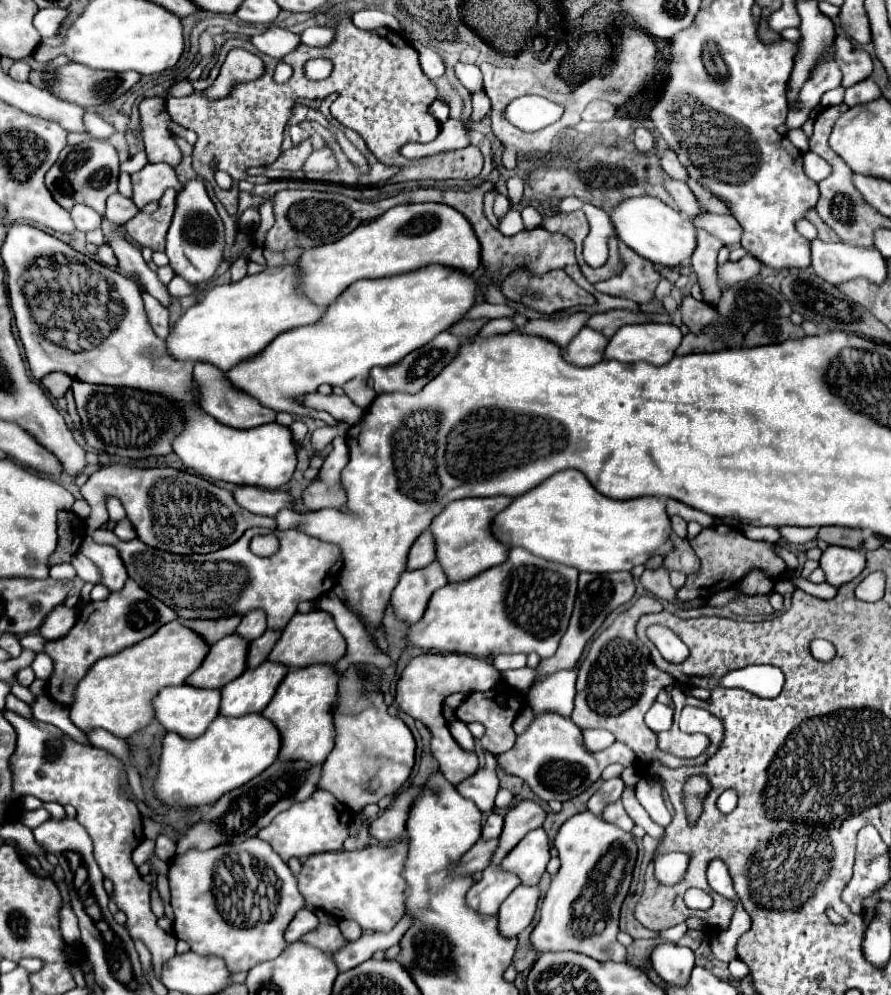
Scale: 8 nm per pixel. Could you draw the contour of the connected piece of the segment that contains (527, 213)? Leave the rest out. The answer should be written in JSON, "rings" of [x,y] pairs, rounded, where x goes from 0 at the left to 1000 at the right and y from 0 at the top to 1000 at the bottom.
{"rings":[[[598,207],[587,209],[585,217],[587,217],[587,223],[589,223],[589,229],[591,229],[591,231],[598,231],[598,229],[606,228],[609,222],[607,215],[605,215]]]}

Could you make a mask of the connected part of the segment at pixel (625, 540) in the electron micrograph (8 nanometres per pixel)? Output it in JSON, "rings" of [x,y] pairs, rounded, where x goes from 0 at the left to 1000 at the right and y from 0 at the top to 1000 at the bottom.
{"rings":[[[630,472],[623,478],[614,480],[609,486],[605,486],[600,492],[580,498],[571,511],[567,511],[562,517],[556,519],[553,537],[569,549],[585,549],[605,561],[643,569],[650,575],[670,575],[670,577],[708,573],[717,567],[724,567],[733,559],[746,559],[755,553],[755,545],[751,541],[753,523],[746,513],[746,503],[735,498],[713,503],[686,503],[672,496],[650,472]]]}

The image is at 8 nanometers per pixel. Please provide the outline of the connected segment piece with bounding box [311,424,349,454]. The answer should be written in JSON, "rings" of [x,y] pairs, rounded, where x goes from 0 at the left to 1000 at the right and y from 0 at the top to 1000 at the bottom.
{"rings":[[[380,426],[378,430],[374,430],[374,428],[363,428],[363,430],[354,432],[354,434],[349,436],[351,454],[354,454],[354,456],[363,454],[363,450],[365,450],[367,446],[371,446],[371,442],[374,442],[376,438],[385,438],[385,436],[389,434],[389,430],[392,430],[389,426]]]}

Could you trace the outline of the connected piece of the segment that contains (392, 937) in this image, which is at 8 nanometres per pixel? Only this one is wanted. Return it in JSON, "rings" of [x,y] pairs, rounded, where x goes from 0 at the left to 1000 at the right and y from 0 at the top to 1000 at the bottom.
{"rings":[[[455,919],[450,923],[450,927],[439,937],[434,937],[434,939],[430,939],[430,937],[407,939],[403,945],[392,947],[385,955],[380,955],[380,957],[374,959],[374,963],[376,963],[378,971],[380,971],[380,977],[387,977],[387,975],[394,975],[394,973],[403,971],[405,967],[414,965],[423,955],[432,957],[439,951],[448,949],[448,945],[455,939],[455,935],[459,933],[459,929],[461,929],[461,923]]]}

